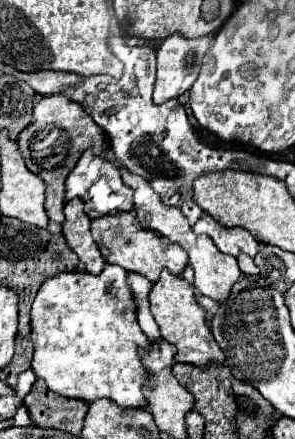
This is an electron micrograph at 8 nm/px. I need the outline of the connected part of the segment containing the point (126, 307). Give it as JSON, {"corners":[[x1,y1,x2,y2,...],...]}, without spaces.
{"corners":[[107,264,97,276,89,272,67,272,47,278,39,288,31,308,31,342,35,346,31,368,37,378,47,382,49,390,85,402,109,398,123,408,143,408,147,404,141,394,147,372,137,354,137,348,147,344,147,336,137,324,135,302,125,282,125,274,123,268]]}

